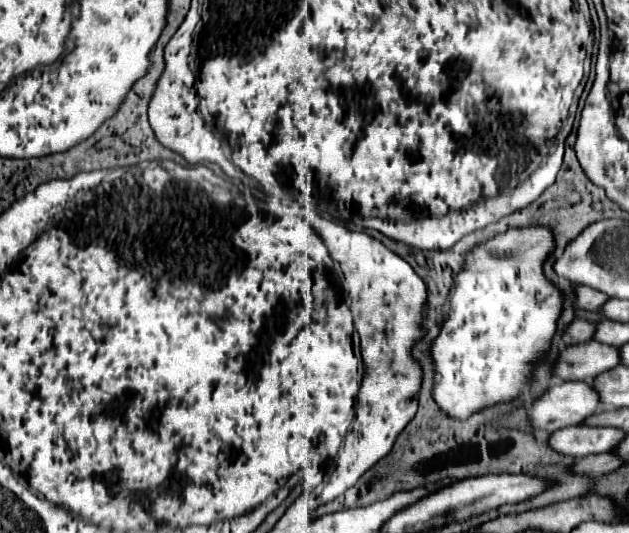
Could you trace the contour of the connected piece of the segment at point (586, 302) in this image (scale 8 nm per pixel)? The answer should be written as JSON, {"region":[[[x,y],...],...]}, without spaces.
{"region":[[[575,287],[577,291],[577,307],[587,309],[587,311],[601,311],[603,303],[607,303],[607,295],[603,295],[601,291],[595,291],[591,287]]]}

